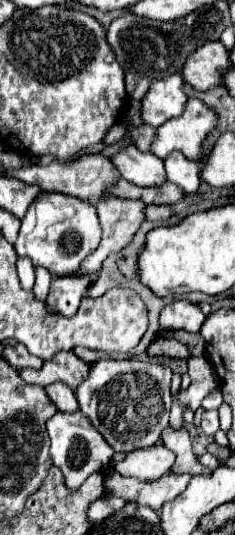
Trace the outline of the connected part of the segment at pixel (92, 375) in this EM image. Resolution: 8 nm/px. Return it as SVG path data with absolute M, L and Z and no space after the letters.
M99 358L91 364L87 380L83 380L75 388L75 396L79 402L79 410L93 422L93 426L103 434L115 452L131 452L137 448L147 448L159 442L163 428L169 424L169 410L171 410L171 368L161 364L149 364L141 360L111 360Z

